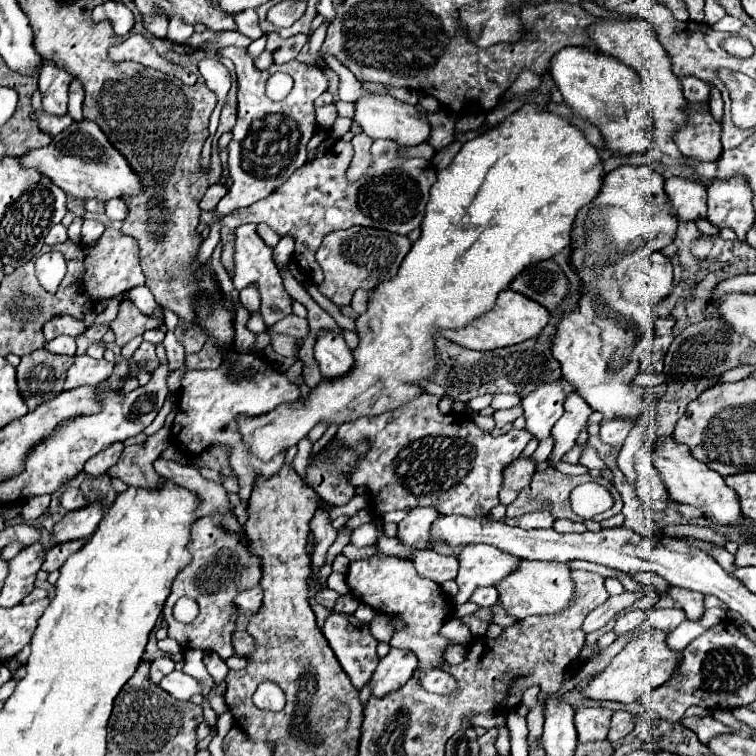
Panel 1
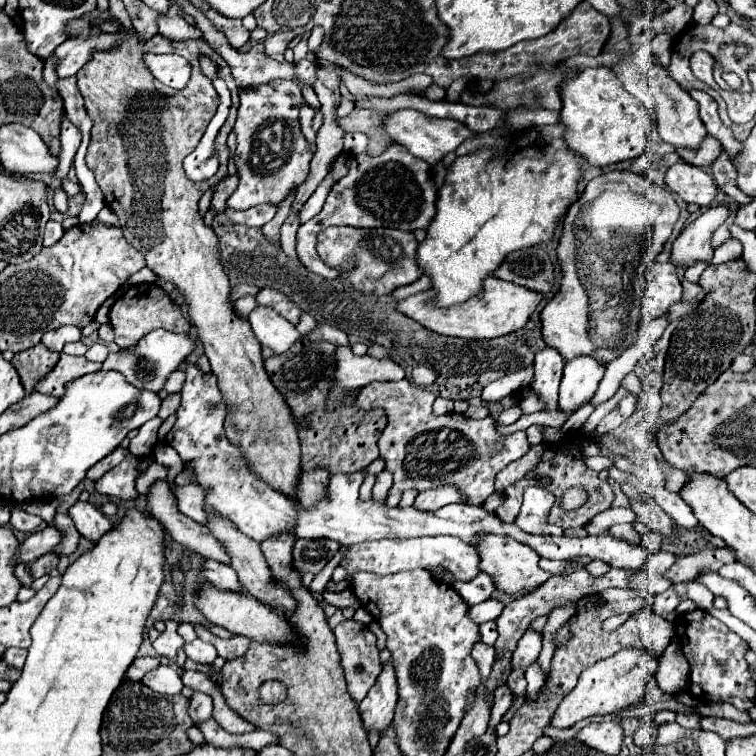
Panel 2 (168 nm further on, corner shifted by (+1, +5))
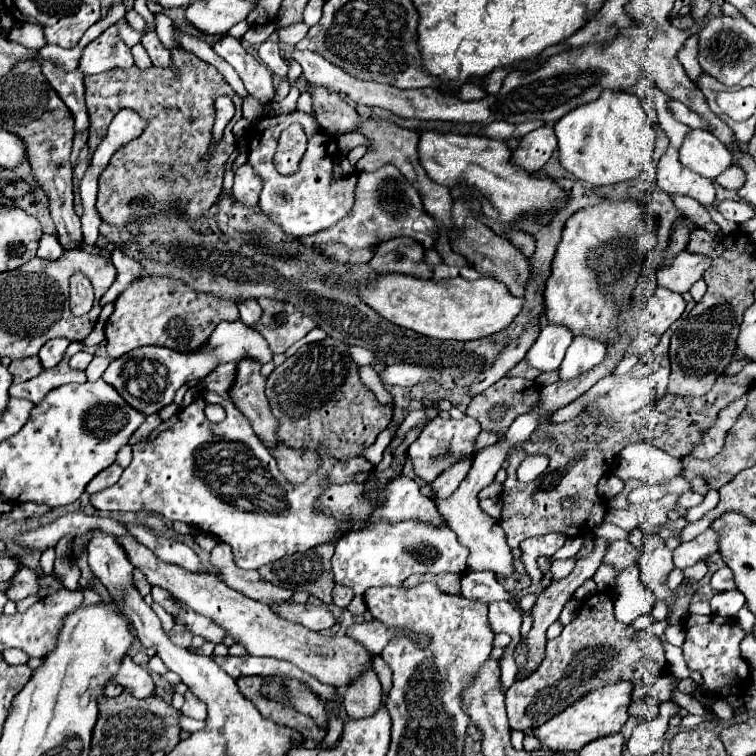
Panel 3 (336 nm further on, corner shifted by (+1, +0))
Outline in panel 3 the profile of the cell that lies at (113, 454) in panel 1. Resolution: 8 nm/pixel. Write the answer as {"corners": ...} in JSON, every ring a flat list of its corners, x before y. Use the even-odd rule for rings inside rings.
{"corners":[[118,464,108,466,104,472,96,474,96,478,86,486,86,492,88,492,88,494,94,494,94,492,100,492,100,490,110,488,112,484,116,484,116,482,118,482,120,474,122,474,122,468,120,468]]}

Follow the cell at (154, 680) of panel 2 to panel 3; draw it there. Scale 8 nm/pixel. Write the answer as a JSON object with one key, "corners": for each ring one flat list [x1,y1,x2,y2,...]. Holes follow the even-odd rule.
{"corners":[[130,656,122,658,122,666,112,676,112,680,118,682,126,692,130,692,136,698,146,698,146,696,152,696,156,692,156,686,154,686,152,676,144,668,136,666,130,660]]}

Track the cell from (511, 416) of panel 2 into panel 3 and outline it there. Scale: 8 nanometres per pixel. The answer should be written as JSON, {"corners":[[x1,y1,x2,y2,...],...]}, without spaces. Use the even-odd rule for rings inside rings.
{"corners":[[480,432,478,438,476,438,476,452,484,450,484,448,488,448,492,444,496,444,496,440,498,440,498,436,494,432]]}

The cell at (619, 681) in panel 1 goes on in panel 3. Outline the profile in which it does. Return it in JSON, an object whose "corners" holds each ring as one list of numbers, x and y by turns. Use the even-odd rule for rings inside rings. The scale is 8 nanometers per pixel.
{"corners":[[620,680,612,686,594,690,590,694,586,694,582,700,578,700,576,704,572,704,568,710,560,712,552,720,548,720,542,726,534,728,534,736,548,750,578,752,582,746,586,746,592,740,598,740,602,736,610,736,610,734,620,732,620,728,628,720,628,706,632,702,630,694,632,694,632,684,624,682,624,680]]}

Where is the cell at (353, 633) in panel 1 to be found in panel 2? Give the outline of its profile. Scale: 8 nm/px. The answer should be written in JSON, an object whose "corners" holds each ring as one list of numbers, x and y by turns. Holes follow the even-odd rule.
{"corners":[[346,619,336,625,334,635,342,657,342,669,346,673,348,693,356,703,360,703,382,669,376,637,356,619]]}

